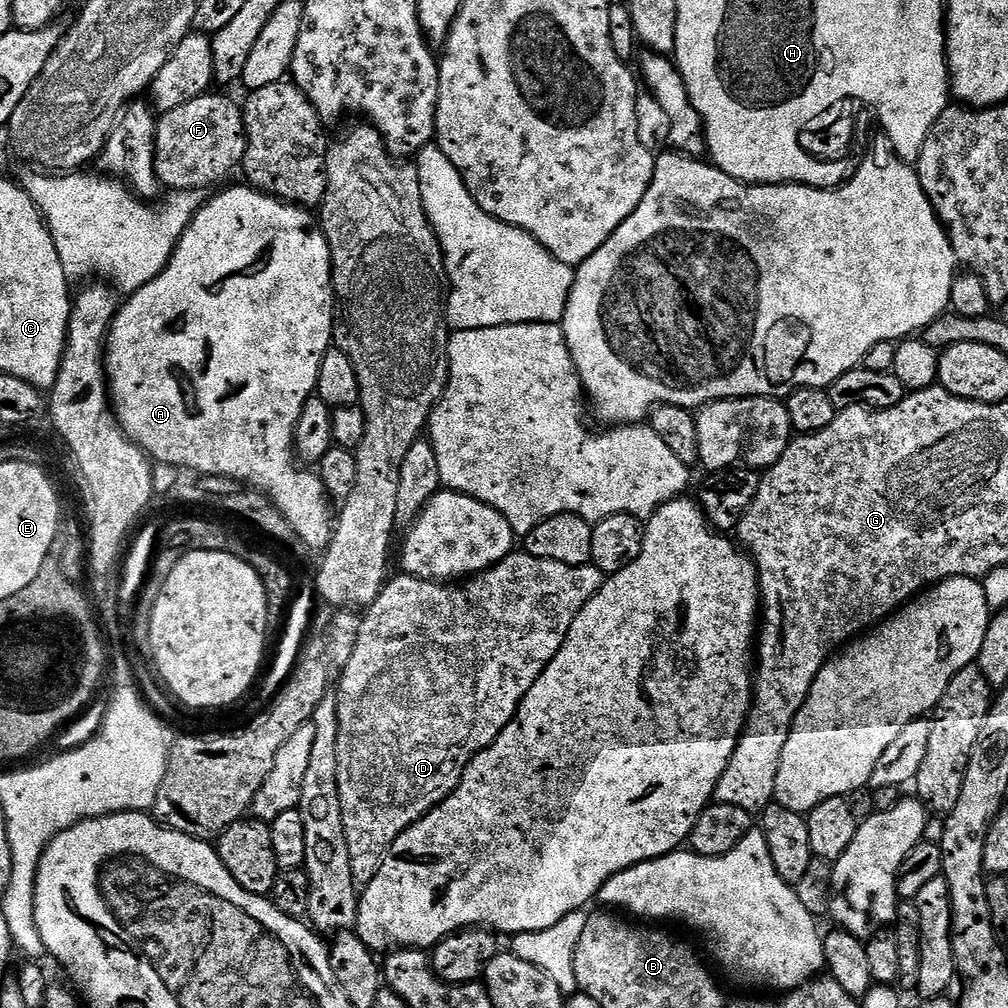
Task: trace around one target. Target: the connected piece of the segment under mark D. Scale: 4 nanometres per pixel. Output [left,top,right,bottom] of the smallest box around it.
[335,550,606,886]

